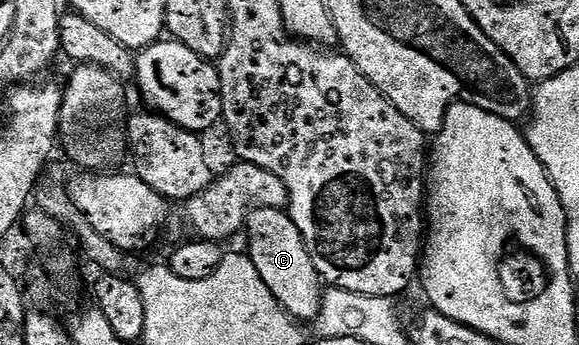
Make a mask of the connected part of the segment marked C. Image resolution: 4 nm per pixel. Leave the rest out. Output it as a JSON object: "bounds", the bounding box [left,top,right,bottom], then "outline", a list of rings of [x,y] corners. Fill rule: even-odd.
{"bounds":[244,208,323,322],"outline":[[[253,208],[248,213],[244,231],[249,232],[249,260],[259,270],[259,278],[267,282],[267,290],[281,307],[298,322],[306,322],[321,316],[323,281],[311,262],[311,254],[305,245],[299,226],[288,211],[279,208]]]}

